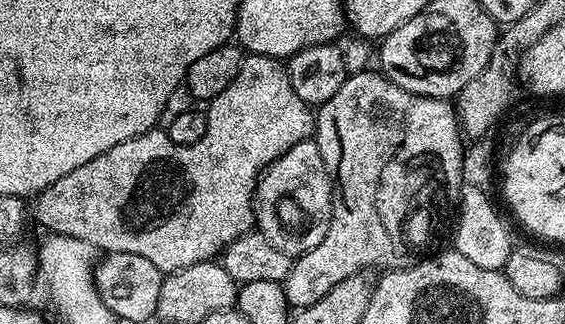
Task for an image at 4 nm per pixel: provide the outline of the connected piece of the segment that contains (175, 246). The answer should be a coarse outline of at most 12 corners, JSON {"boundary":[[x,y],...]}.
{"boundary":[[266,54],[194,146],[150,132],[36,195],[49,234],[162,275],[254,229],[258,178],[314,137]]}

